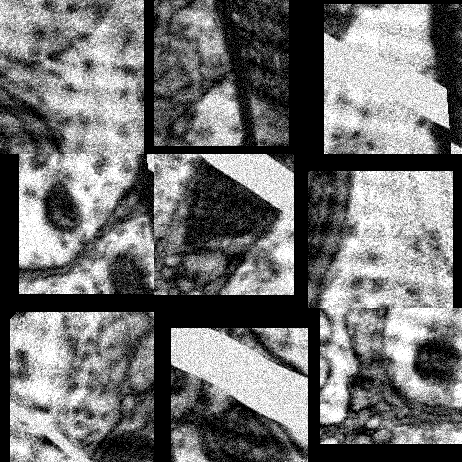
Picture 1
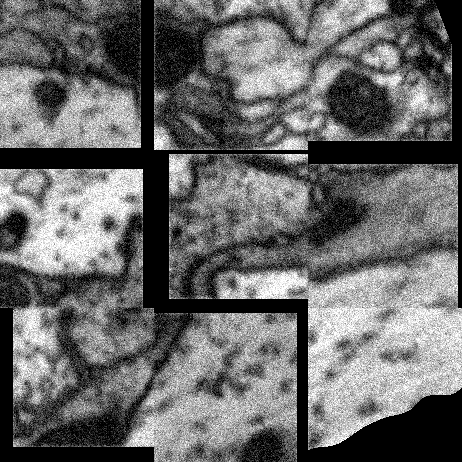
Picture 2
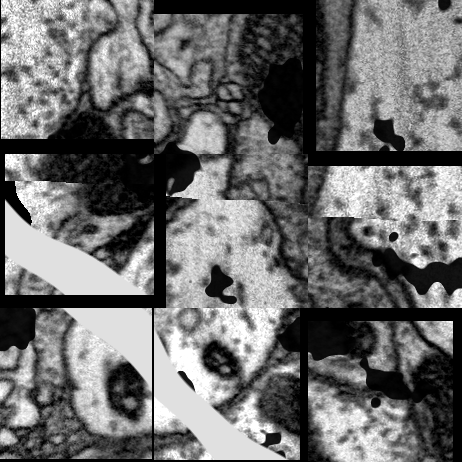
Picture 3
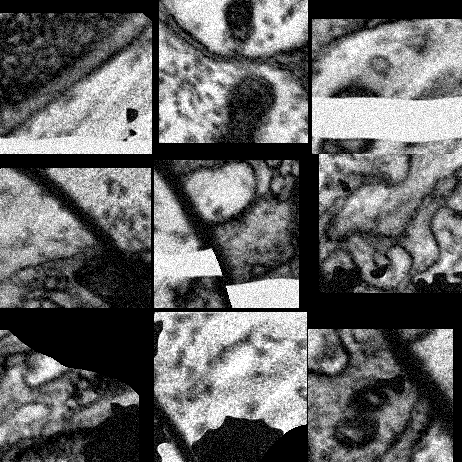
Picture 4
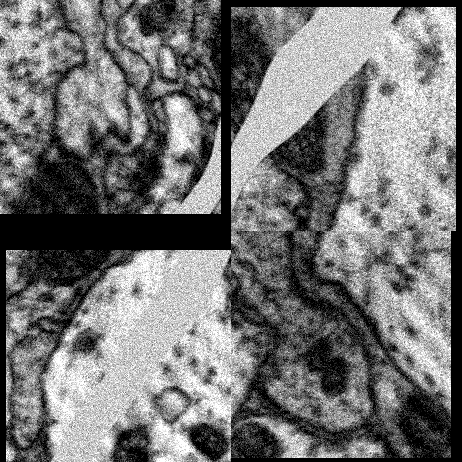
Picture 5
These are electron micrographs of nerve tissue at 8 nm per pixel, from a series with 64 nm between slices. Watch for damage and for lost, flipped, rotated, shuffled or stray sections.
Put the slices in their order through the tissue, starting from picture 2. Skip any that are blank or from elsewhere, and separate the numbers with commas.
2, 5, 3, 4, 1

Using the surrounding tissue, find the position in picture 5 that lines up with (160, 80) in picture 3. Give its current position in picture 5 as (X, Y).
(129, 66)

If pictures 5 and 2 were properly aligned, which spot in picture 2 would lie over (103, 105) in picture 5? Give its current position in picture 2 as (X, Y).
(266, 67)

